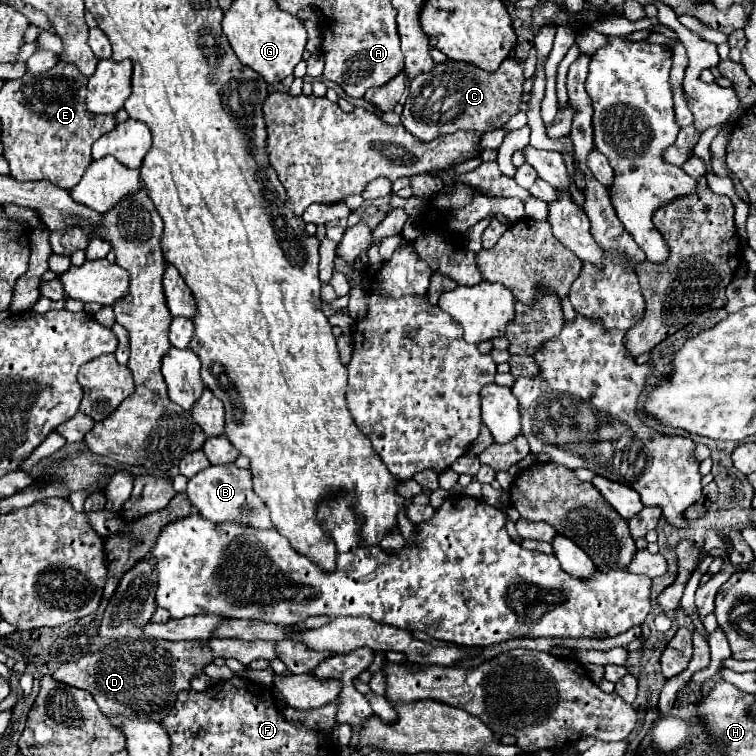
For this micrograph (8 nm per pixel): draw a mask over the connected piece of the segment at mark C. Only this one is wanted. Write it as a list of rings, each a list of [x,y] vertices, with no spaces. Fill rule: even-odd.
[[[507,58],[497,72],[485,72],[467,62],[447,60],[445,64],[437,64],[433,72],[419,74],[411,82],[401,114],[401,126],[419,140],[433,140],[457,130],[485,134],[487,130],[501,128],[519,112],[523,82],[523,68],[515,58]]]

